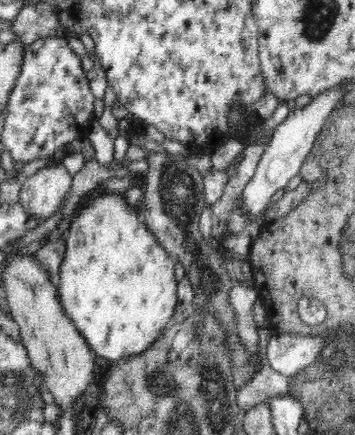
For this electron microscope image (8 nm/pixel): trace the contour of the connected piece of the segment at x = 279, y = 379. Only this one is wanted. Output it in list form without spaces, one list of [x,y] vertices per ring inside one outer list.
[[[266,361],[263,367],[256,373],[246,385],[237,390],[237,402],[243,417],[250,407],[256,404],[266,403],[275,397],[290,397],[291,384],[288,377],[272,370],[270,363]]]

